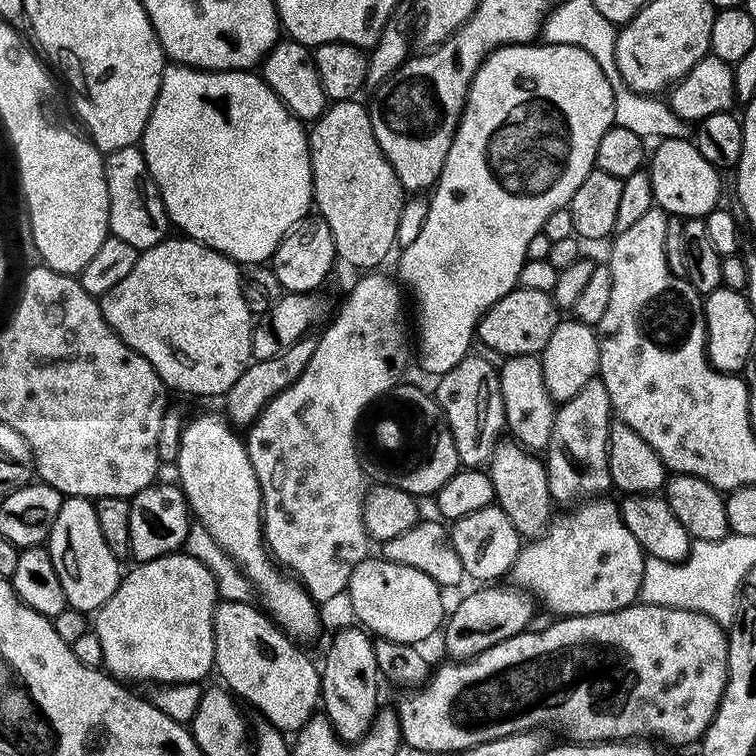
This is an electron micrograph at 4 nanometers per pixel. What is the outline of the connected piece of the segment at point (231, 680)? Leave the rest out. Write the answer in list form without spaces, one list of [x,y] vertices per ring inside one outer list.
[[[220,600],[214,610],[212,625],[214,668],[217,673],[220,671],[227,691],[253,704],[267,723],[275,724],[285,733],[295,733],[298,726],[304,724],[306,714],[317,707],[319,667],[315,663],[312,665],[311,658],[302,649],[295,648],[300,646],[281,632],[267,611],[261,610],[255,603]]]

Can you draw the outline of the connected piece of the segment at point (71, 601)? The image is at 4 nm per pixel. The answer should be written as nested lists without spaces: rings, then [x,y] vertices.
[[[70,496],[64,499],[62,510],[58,510],[58,518],[54,518],[54,526],[48,535],[46,547],[54,562],[54,570],[58,570],[58,582],[62,582],[62,594],[66,594],[68,607],[92,614],[112,597],[122,579],[121,561],[110,550],[110,546],[106,546],[106,538],[102,538],[102,526],[98,526],[96,505],[89,497]]]

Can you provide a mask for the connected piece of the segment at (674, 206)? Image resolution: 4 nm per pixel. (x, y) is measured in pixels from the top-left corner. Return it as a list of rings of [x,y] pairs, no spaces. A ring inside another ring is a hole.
[[[691,139],[662,140],[655,145],[656,153],[650,156],[650,171],[654,186],[654,201],[665,212],[681,218],[703,218],[721,203],[720,176],[721,173],[702,154],[698,154],[695,143]]]

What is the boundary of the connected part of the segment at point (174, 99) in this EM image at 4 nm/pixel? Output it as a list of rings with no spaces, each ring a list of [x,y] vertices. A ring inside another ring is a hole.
[[[169,63],[162,74],[162,82],[158,90],[158,98],[152,107],[150,118],[146,122],[146,130],[142,147],[148,163],[150,174],[160,191],[164,209],[173,225],[181,228],[183,235],[207,248],[218,250],[222,255],[235,260],[241,266],[260,264],[271,261],[276,248],[284,235],[292,229],[303,216],[309,215],[313,207],[312,167],[310,166],[310,150],[308,149],[308,132],[305,125],[295,118],[292,112],[276,96],[274,90],[264,81],[264,77],[252,70],[231,70],[232,72],[196,72],[195,67]]]

